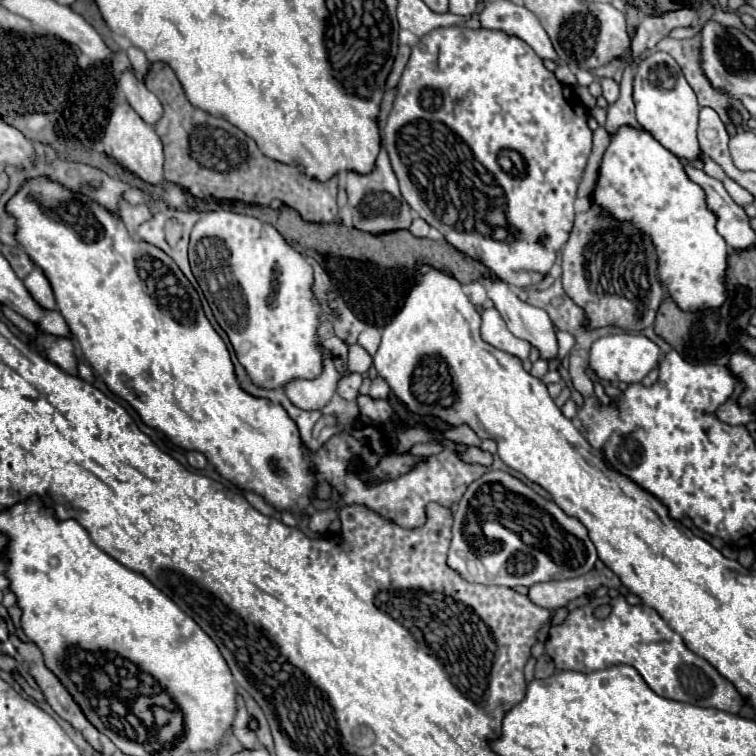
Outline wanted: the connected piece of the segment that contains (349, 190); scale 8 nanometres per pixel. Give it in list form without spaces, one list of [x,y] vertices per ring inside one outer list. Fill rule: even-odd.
[[[384,148],[378,154],[376,170],[372,174],[360,176],[360,174],[348,172],[346,194],[348,194],[348,204],[350,204],[350,212],[352,212],[352,226],[356,230],[370,232],[370,234],[386,234],[386,232],[394,232],[394,230],[408,230],[412,224],[410,206],[404,204],[404,198],[398,188],[398,180],[392,172],[392,166],[390,166],[390,160],[388,160],[388,154]]]

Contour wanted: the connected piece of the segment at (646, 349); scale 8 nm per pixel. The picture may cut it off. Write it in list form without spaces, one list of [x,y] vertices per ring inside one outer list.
[[[610,334],[610,336],[598,338],[592,344],[588,362],[600,380],[608,380],[612,384],[618,384],[618,382],[632,384],[632,382],[640,382],[654,368],[654,364],[658,362],[658,356],[660,356],[658,346],[642,334],[636,334],[636,336],[632,336],[632,334]]]

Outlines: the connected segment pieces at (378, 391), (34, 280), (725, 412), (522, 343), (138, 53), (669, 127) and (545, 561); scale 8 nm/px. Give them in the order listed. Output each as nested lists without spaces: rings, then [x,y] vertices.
[[[376,376],[376,380],[372,382],[372,388],[370,388],[370,396],[372,398],[388,398],[388,394],[390,394],[388,382],[382,376]]]
[[[34,268],[26,278],[24,278],[24,286],[26,290],[34,296],[34,300],[48,310],[56,308],[56,298],[52,292],[52,286],[48,282],[48,278],[44,276],[44,272],[40,268]]]
[[[728,400],[724,402],[722,406],[716,408],[716,418],[726,422],[726,424],[732,424],[732,426],[738,426],[738,424],[748,424],[750,420],[754,420],[754,412],[748,410],[748,408],[740,408],[736,404],[736,400]]]
[[[496,308],[482,310],[482,340],[492,344],[494,348],[508,352],[520,360],[526,360],[530,354],[530,344],[526,340],[516,338],[508,328]]]
[[[130,46],[130,48],[126,50],[126,56],[130,58],[132,68],[134,68],[140,76],[144,76],[144,74],[146,74],[146,70],[148,70],[148,66],[150,66],[148,58],[144,56],[144,52],[142,52],[140,48],[136,48],[136,46]]]
[[[656,52],[642,60],[636,66],[634,76],[634,104],[636,104],[636,120],[648,130],[664,148],[686,162],[700,160],[700,144],[696,138],[698,128],[698,100],[690,84],[686,82],[680,66],[666,52]]]
[[[488,470],[482,478],[474,480],[462,500],[454,508],[452,524],[452,542],[448,550],[446,564],[458,572],[466,582],[484,584],[484,586],[532,586],[548,580],[576,578],[594,568],[598,560],[596,546],[588,538],[586,526],[568,516],[554,500],[548,500],[536,494],[528,484],[504,470]]]

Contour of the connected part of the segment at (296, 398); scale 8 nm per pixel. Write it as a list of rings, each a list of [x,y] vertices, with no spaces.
[[[326,350],[320,352],[322,352],[322,374],[318,378],[314,380],[294,378],[284,386],[286,396],[302,410],[316,410],[326,406],[336,392],[336,382],[340,380],[340,374],[334,368],[334,360],[330,360],[332,354]]]

